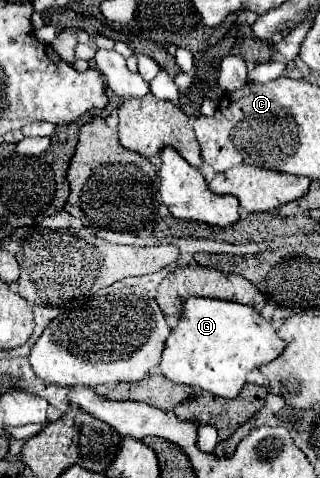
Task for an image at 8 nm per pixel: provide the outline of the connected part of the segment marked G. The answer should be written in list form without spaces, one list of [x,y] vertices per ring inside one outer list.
[[[188,298],[178,324],[164,344],[158,374],[176,384],[186,384],[196,392],[234,398],[242,390],[246,374],[278,358],[284,346],[272,324],[262,320],[252,306],[214,298]]]

